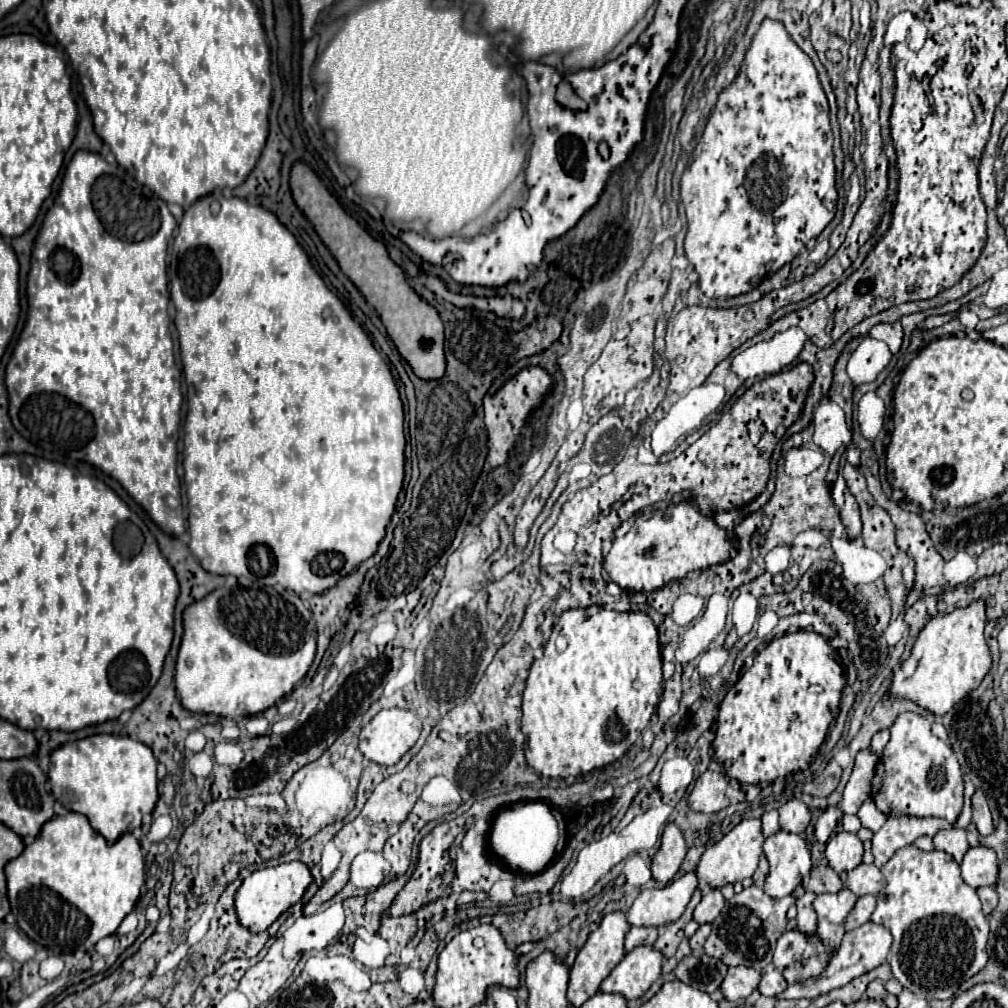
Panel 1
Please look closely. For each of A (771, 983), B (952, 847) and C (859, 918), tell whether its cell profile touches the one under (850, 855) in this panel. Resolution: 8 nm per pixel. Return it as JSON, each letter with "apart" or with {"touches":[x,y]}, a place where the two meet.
{"A":"apart","B":"apart","C":"apart"}

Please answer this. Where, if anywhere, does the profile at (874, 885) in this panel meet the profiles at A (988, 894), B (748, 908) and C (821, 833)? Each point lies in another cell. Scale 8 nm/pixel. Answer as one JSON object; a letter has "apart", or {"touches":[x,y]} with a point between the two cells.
{"A":"apart","B":"apart","C":"apart"}

